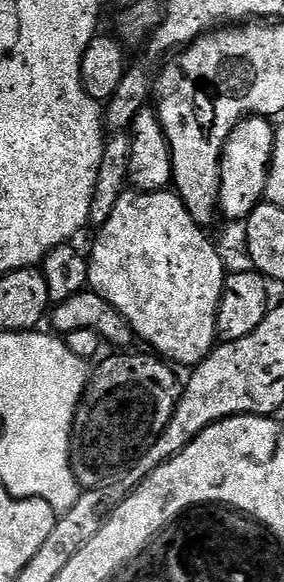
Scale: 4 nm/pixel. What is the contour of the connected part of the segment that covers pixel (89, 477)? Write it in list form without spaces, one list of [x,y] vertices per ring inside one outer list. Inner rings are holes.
[[[112,353],[116,354],[110,355],[97,370],[95,367],[91,371],[88,387],[84,390],[84,397],[72,422],[72,474],[84,490],[96,490],[103,483],[119,478],[129,469],[130,460],[145,454],[154,444],[154,440],[162,436],[166,424],[170,424],[170,416],[174,416],[174,408],[180,399],[181,379],[176,379],[175,372],[171,370],[173,367],[167,361],[151,353]]]

